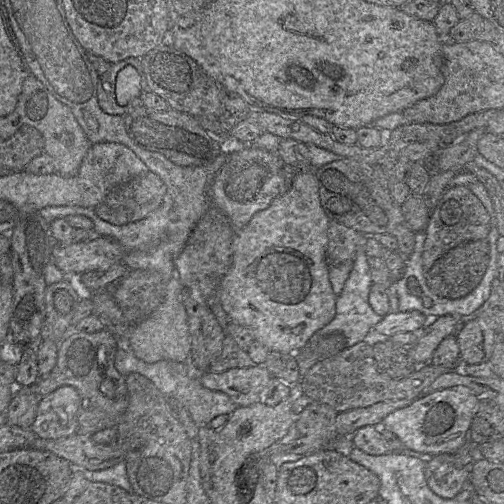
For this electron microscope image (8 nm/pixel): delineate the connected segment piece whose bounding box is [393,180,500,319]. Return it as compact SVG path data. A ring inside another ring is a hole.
M477 180L469 186L469 189L479 198L490 216L490 232L487 237L490 244L490 262L483 280L472 293L461 299L444 299L432 293L426 284L422 267L422 253L426 234L424 230L416 232L414 250L412 254L405 259L406 265L404 273L399 280L393 282L395 283L395 291L399 300L398 310L400 312L416 310L427 316L429 319L434 319L445 315L468 318L472 316L473 313L477 311L486 300L488 300L491 293L492 282L496 278L497 259L499 254L497 250L497 241L500 237L500 234L497 228L497 218L493 208L492 200L485 186Z

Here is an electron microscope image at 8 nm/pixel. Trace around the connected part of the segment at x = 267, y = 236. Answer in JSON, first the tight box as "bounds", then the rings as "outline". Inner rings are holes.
{"bounds":[218,171,338,354],"outline":[[[304,171],[297,172],[285,193],[275,198],[266,209],[255,213],[249,223],[235,233],[232,250],[232,262],[228,272],[223,277],[218,288],[218,300],[223,310],[227,313],[230,322],[235,322],[247,328],[253,335],[254,341],[258,341],[269,351],[294,354],[296,351],[304,348],[308,344],[311,336],[331,322],[335,316],[336,300],[338,296],[336,296],[332,290],[329,279],[330,266],[326,258],[326,248],[328,242],[327,230],[329,222],[330,220],[325,214],[320,202],[319,185],[315,172]]]}

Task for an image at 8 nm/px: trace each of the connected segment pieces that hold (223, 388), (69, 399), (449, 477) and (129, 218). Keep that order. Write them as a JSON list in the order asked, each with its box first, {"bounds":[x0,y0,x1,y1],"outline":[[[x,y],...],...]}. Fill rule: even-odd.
[{"bounds":[199,365,272,406],"outline":[[[252,365],[221,373],[201,372],[199,378],[205,388],[225,393],[238,406],[250,406],[261,403],[262,391],[272,375],[263,365]]]},{"bounds":[30,385,78,440],"outline":[[[69,385],[61,386],[41,398],[30,429],[42,439],[57,440],[69,437],[78,430],[78,408],[77,390]]]},{"bounds":[424,455,470,499],"outline":[[[435,455],[425,463],[424,474],[428,486],[443,499],[452,499],[464,488],[470,487],[470,468],[455,466],[452,455]]]},{"bounds":[95,172,166,225],"outline":[[[154,172],[135,177],[112,189],[95,213],[102,220],[123,225],[141,220],[163,202],[166,185]]]}]

